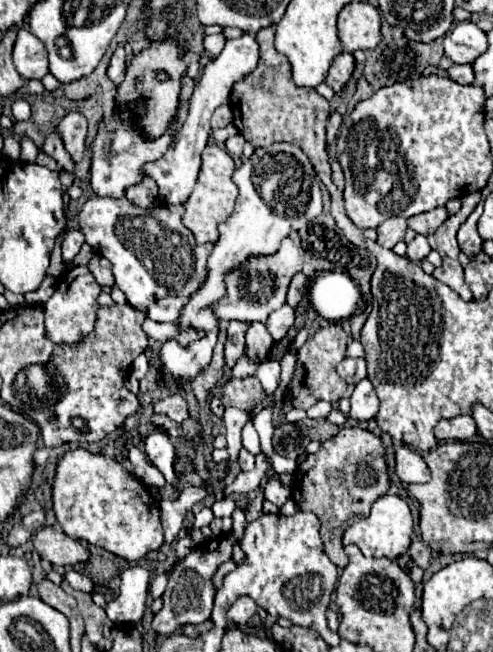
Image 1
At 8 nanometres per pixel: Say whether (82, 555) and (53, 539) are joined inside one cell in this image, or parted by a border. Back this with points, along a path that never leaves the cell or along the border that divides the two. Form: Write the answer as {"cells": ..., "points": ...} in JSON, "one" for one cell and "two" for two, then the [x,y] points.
{"cells":"one","points":[[67,544]]}

